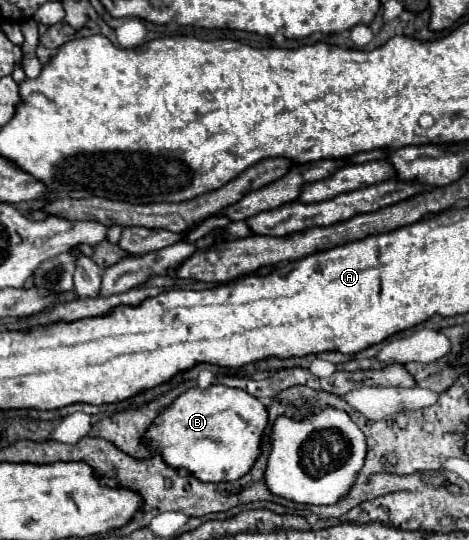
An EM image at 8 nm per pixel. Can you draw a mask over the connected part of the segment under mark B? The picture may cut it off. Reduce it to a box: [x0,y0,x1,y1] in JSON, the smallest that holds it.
[145,385,269,483]

